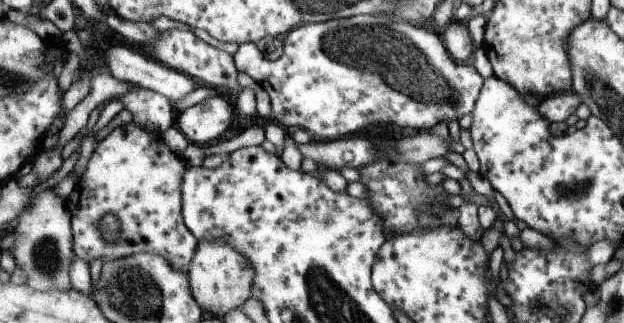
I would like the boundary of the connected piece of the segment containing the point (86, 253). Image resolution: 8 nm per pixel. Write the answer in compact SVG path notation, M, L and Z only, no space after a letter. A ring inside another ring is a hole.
M134 122L112 130L96 145L95 152L89 158L87 170L81 176L83 177L81 195L82 192L87 194L88 199L76 197L69 199L72 207L72 232L74 233L76 255L88 263L99 259L102 264L105 264L107 260L111 262L111 260L127 258L127 256L141 254L141 252L147 252L147 254L155 252L155 254L161 254L170 260L171 266L175 270L190 274L189 267L195 258L195 252L198 251L200 242L186 225L183 216L183 176L189 168L191 166L187 164L187 160L183 160L183 156L176 153L170 144L167 144L164 132L149 132ZM107 214L115 214L121 222L119 242L107 242L107 240L97 238L99 224L101 224L103 216L107 216Z

